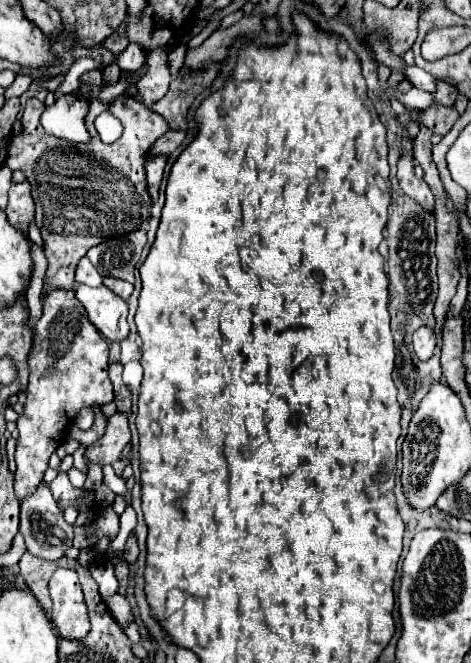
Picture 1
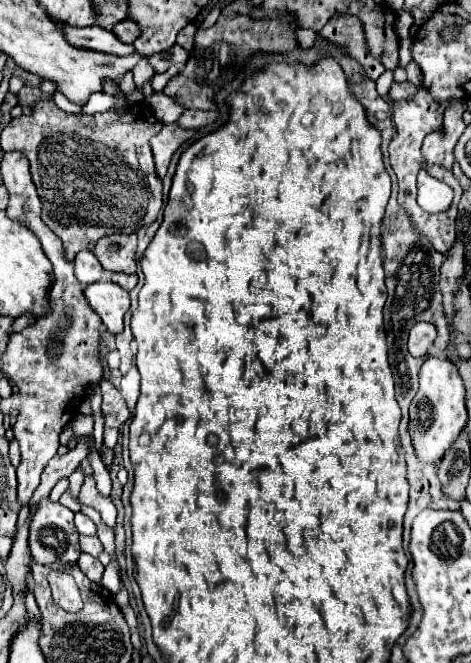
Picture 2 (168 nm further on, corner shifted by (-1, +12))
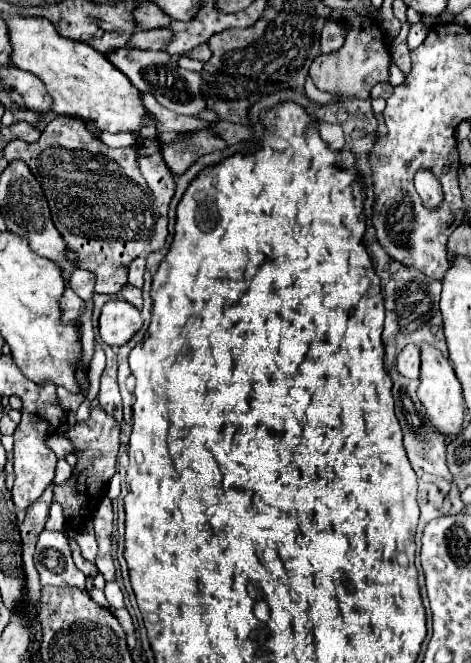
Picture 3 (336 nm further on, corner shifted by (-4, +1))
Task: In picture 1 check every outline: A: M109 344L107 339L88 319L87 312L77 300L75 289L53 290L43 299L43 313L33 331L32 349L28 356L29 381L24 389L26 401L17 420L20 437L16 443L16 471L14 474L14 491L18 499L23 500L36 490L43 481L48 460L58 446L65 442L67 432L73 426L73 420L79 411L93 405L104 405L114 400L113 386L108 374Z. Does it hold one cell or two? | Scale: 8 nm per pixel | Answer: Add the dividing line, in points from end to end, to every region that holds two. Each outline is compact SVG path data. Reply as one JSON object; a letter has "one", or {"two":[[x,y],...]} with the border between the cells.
{"A":"one"}

